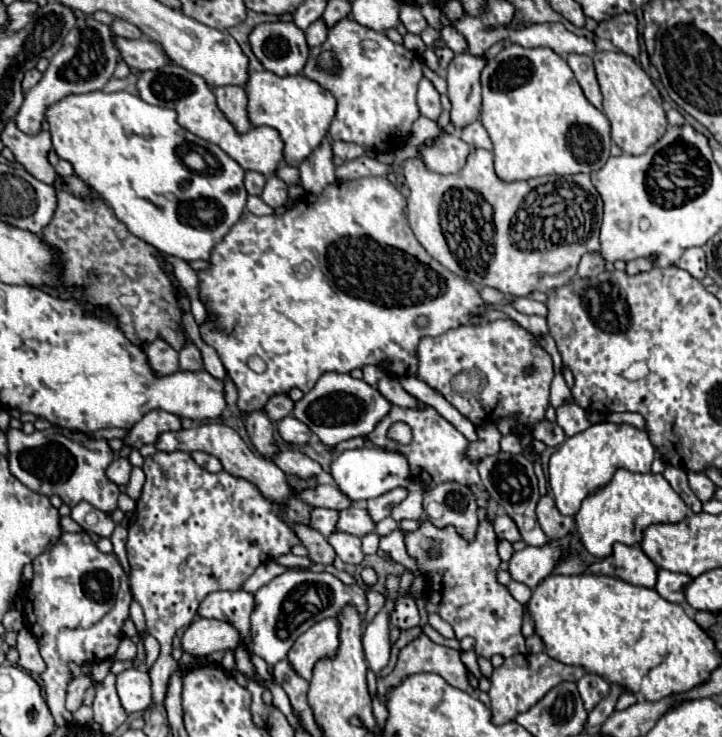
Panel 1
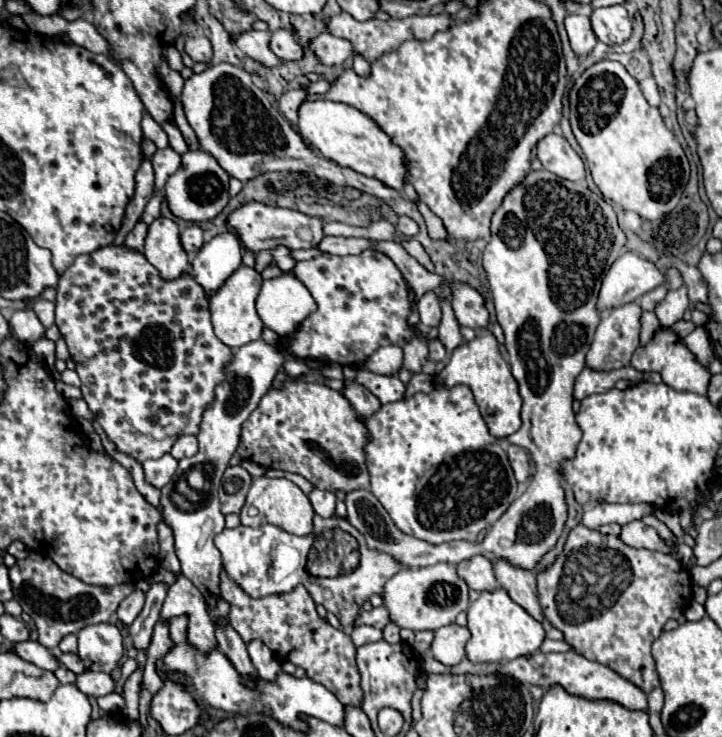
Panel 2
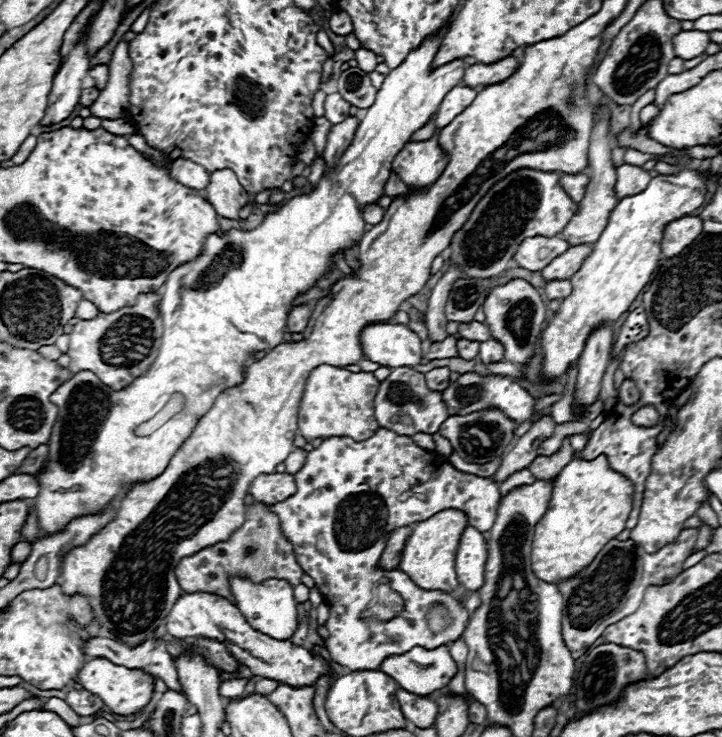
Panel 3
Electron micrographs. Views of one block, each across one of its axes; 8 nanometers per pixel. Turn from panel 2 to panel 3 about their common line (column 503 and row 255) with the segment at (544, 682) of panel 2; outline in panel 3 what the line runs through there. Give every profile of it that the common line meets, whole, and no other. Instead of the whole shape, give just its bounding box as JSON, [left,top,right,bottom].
[662,216,702,258]

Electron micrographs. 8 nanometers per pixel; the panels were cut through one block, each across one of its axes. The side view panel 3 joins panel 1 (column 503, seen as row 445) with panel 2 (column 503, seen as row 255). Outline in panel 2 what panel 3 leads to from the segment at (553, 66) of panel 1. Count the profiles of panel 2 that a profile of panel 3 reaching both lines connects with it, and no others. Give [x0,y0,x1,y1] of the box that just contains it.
[344,170,626,572]

